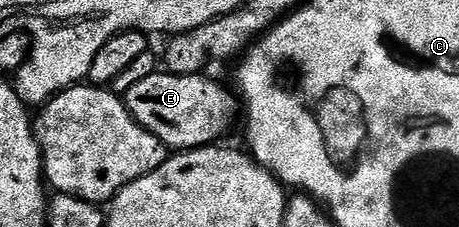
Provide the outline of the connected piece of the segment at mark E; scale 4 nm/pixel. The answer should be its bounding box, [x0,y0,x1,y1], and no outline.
[124,72,240,152]

